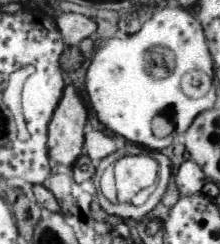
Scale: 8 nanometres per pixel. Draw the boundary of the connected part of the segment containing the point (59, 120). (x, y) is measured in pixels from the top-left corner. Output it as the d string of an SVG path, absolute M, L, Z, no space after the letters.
M73 86L65 88L65 94L49 124L49 156L57 164L73 166L83 148L83 126L87 122L87 110Z

